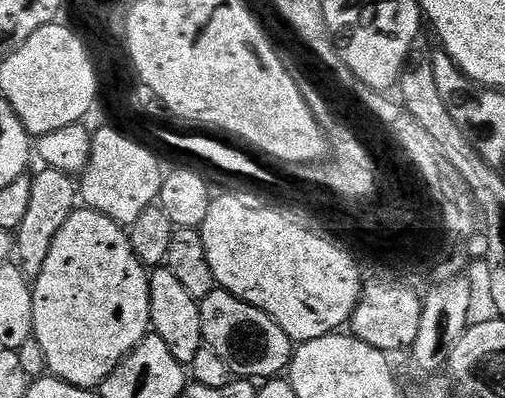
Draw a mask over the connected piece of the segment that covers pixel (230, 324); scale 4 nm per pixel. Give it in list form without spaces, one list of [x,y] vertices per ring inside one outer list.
[[[216,289],[199,300],[201,333],[204,344],[212,347],[229,365],[232,376],[252,381],[266,381],[282,376],[290,368],[293,344],[291,338],[261,309],[233,297],[233,293]]]

